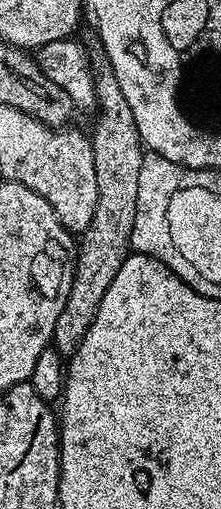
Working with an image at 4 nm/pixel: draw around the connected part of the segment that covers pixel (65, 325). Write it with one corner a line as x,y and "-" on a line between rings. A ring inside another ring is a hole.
97,58
94,63
96,76
96,128
90,131
92,152
94,153
94,177
98,177
98,205
94,209
94,221
79,236
76,249
76,272
70,285
70,297
66,297
66,305
62,305
62,313
58,313
58,321
54,321
54,333
51,346
62,357
71,357
78,349
82,337
86,337
86,329
94,325
94,317
98,317
98,305
102,305
102,297
106,297
106,289
110,289
110,281
118,277
118,269
128,259
132,251
132,230
134,217
138,207
138,173
142,169
142,161
146,148
140,141
138,125
134,125
134,115
130,113
130,105
126,105
126,97
122,97
122,85
112,72
107,58

